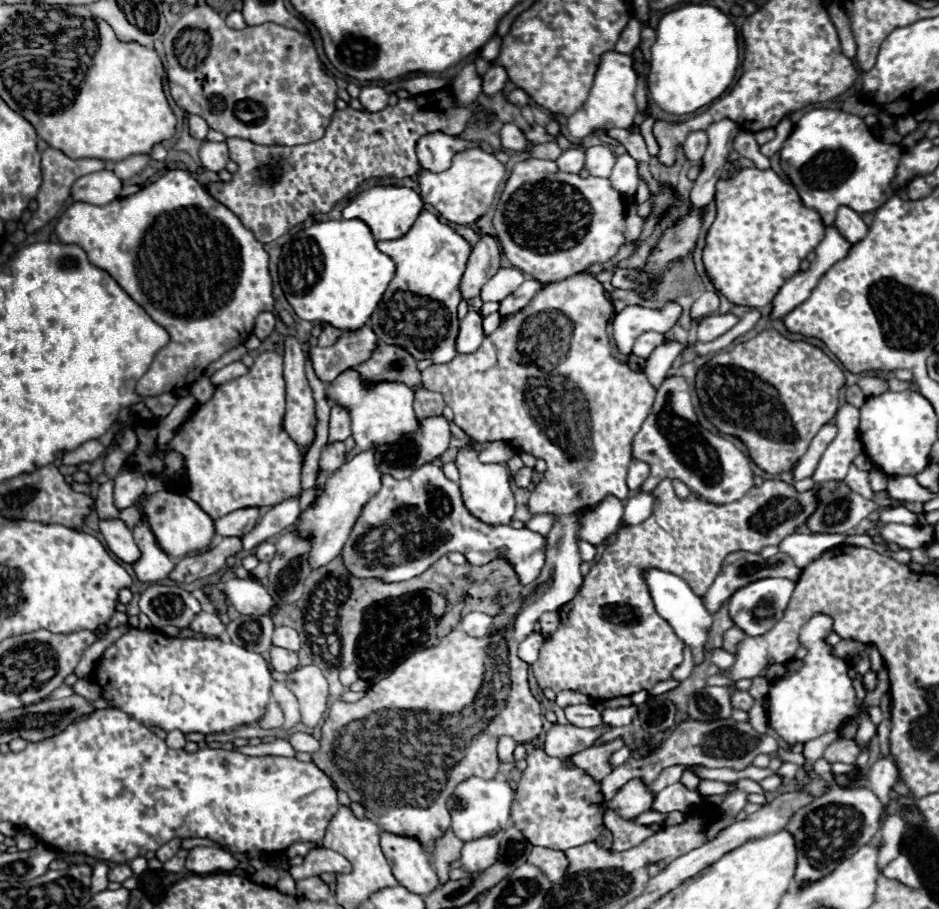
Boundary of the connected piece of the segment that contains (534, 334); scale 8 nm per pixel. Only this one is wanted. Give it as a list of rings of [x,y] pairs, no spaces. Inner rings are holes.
[[[576,274],[576,276],[570,276],[566,280],[560,280],[560,282],[554,282],[554,284],[546,284],[540,292],[536,292],[536,296],[530,300],[530,304],[526,308],[522,308],[516,316],[512,316],[504,324],[500,324],[496,328],[496,332],[492,332],[492,336],[486,336],[476,352],[458,354],[452,362],[448,362],[448,364],[432,364],[422,372],[424,388],[432,390],[432,392],[440,392],[444,396],[446,404],[454,410],[454,424],[460,426],[474,442],[486,444],[486,442],[492,442],[492,440],[506,440],[518,452],[528,452],[528,454],[532,454],[536,458],[546,460],[548,468],[544,472],[544,480],[532,490],[532,494],[528,498],[528,510],[534,516],[536,514],[552,514],[554,516],[552,530],[546,536],[546,564],[544,564],[540,576],[532,584],[522,588],[520,598],[516,598],[514,602],[510,602],[510,604],[506,604],[502,608],[502,612],[494,618],[494,626],[492,626],[492,632],[488,636],[476,640],[476,638],[468,636],[464,630],[452,630],[448,636],[444,636],[440,640],[438,646],[424,648],[424,650],[412,654],[410,658],[406,658],[400,666],[394,668],[392,674],[388,674],[386,678],[376,682],[366,692],[366,696],[362,700],[352,702],[352,704],[344,702],[344,700],[334,702],[332,708],[330,708],[330,714],[328,714],[324,726],[322,726],[322,738],[320,738],[322,746],[320,746],[320,752],[312,754],[314,764],[336,784],[338,790],[344,790],[350,796],[350,800],[360,802],[370,820],[376,820],[376,824],[380,824],[390,834],[416,838],[426,850],[430,850],[430,846],[436,844],[444,836],[446,830],[450,830],[450,814],[448,814],[448,808],[446,808],[446,800],[452,794],[452,790],[456,788],[456,784],[460,784],[460,780],[466,780],[470,776],[480,776],[480,778],[494,778],[496,776],[498,766],[500,766],[500,760],[498,760],[498,754],[496,754],[498,738],[506,734],[506,736],[512,736],[516,742],[528,744],[528,742],[536,742],[538,736],[542,734],[540,702],[530,692],[528,664],[518,658],[518,646],[520,646],[522,640],[526,640],[534,632],[534,624],[538,622],[542,612],[560,610],[564,604],[568,604],[576,596],[576,592],[582,586],[582,572],[580,572],[582,558],[580,558],[580,550],[578,550],[582,512],[596,508],[608,496],[616,496],[622,502],[628,498],[626,474],[628,474],[628,466],[632,462],[632,456],[630,456],[632,438],[636,436],[636,432],[640,430],[640,426],[646,420],[648,412],[652,410],[652,400],[654,400],[654,392],[656,390],[654,390],[654,386],[650,384],[650,380],[646,378],[644,372],[632,370],[628,364],[624,364],[618,358],[614,358],[614,354],[612,354],[614,350],[612,350],[612,344],[610,344],[608,334],[606,334],[606,322],[610,320],[612,312],[614,312],[612,302],[608,300],[602,284],[590,274]]]

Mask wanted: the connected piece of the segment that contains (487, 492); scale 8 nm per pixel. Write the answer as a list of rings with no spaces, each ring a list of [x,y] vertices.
[[[460,448],[456,456],[456,466],[460,470],[460,492],[464,506],[486,524],[510,524],[514,516],[514,496],[510,490],[510,472],[504,464],[482,464],[478,460],[478,450]]]

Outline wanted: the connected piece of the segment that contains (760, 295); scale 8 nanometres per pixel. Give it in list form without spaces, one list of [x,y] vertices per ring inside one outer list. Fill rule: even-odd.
[[[744,168],[736,176],[720,180],[716,184],[716,220],[706,234],[702,262],[718,294],[722,294],[732,304],[762,310],[772,302],[780,286],[800,270],[800,262],[820,244],[824,232],[826,226],[820,222],[820,214],[802,204],[792,184],[784,184],[784,180],[772,170]]]

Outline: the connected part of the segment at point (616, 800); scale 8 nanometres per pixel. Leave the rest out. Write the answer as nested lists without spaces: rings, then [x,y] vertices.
[[[632,780],[632,784],[628,784],[628,788],[624,788],[624,792],[620,792],[620,796],[614,796],[608,804],[612,808],[616,808],[616,812],[620,812],[620,816],[630,820],[636,814],[646,812],[650,808],[652,794],[646,790],[644,784],[640,784],[640,780]]]

